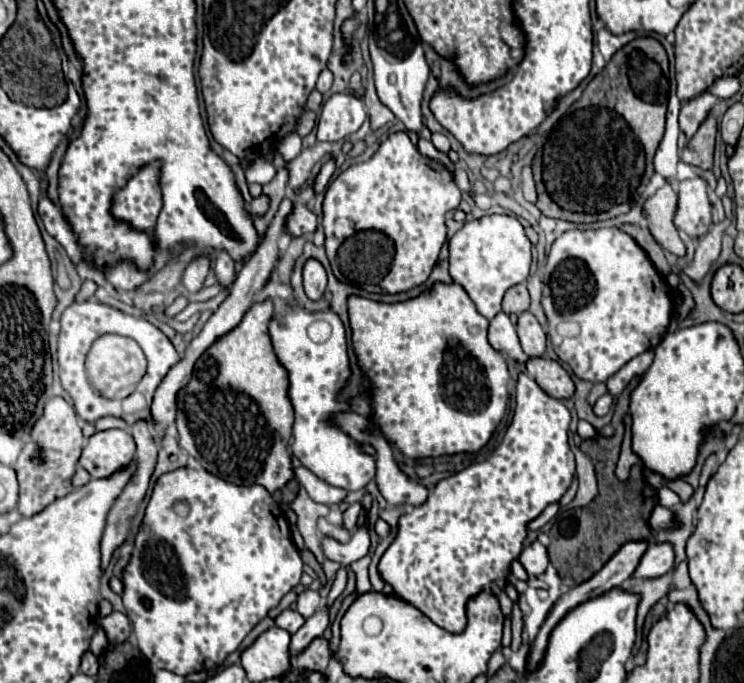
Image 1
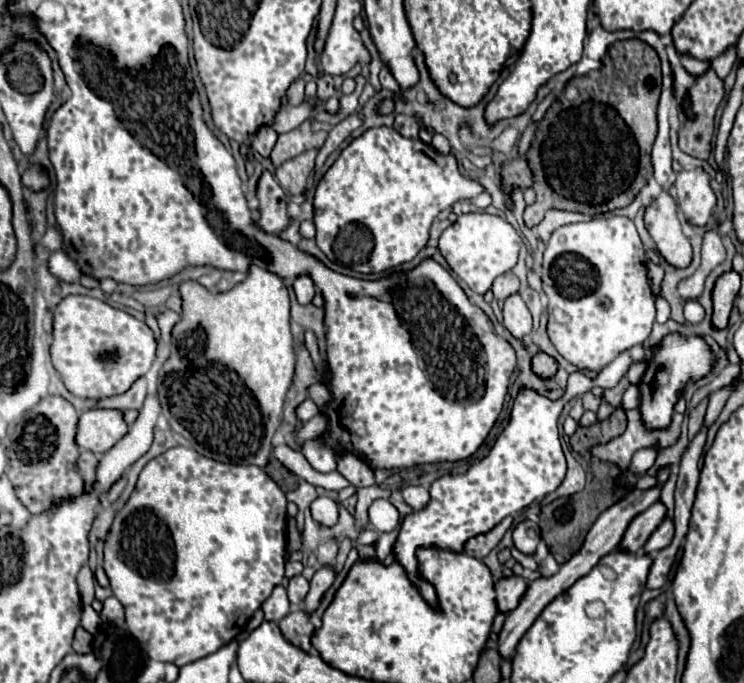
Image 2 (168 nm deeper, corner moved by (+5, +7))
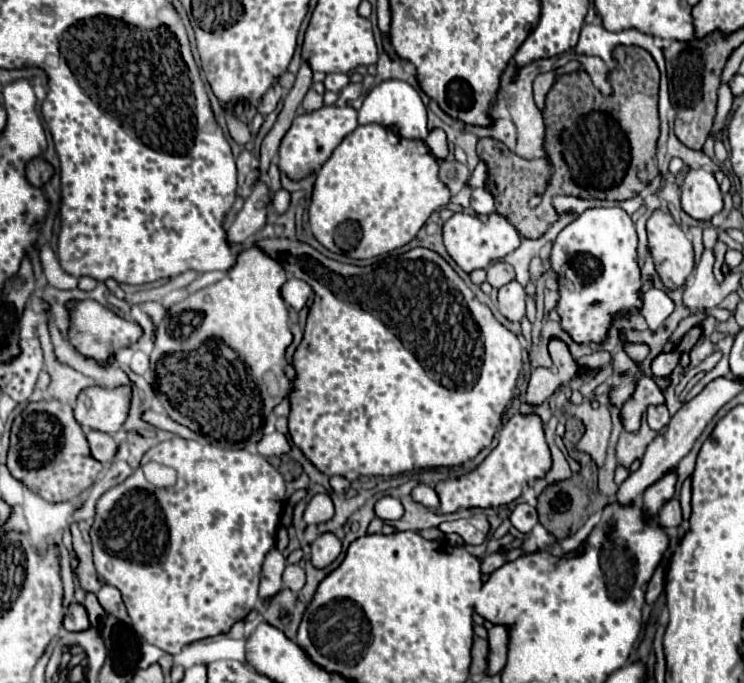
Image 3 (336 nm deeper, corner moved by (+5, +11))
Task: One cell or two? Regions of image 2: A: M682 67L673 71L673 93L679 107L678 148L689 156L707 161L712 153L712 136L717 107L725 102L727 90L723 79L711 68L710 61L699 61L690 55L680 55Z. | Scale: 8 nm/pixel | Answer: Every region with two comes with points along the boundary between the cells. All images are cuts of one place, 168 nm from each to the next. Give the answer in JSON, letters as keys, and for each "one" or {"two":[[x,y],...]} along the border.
{"A":{"two":[[682,67],[694,77],[701,75],[710,68]]}}

